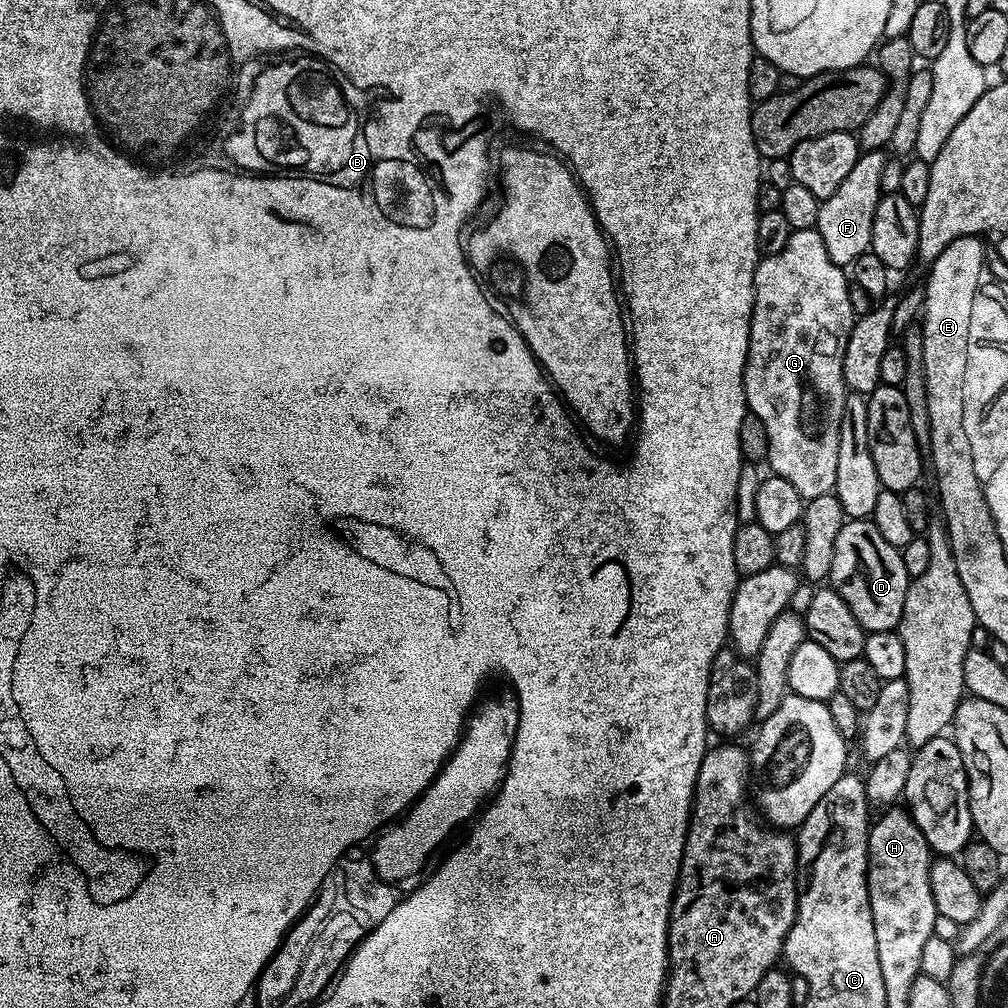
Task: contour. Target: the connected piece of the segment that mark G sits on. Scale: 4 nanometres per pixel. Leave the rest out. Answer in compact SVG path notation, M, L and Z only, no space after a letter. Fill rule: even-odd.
M812 226L792 230L782 250L765 255L757 264L754 274L754 306L744 367L744 393L748 399L748 410L753 417L756 415L760 419L768 435L767 466L772 467L770 469L775 475L793 484L808 502L829 495L836 482L839 426L845 396L840 388L836 388L836 396L832 396L832 380L843 380L843 355L854 321L849 283L845 269L830 260L822 236ZM825 377L828 378L828 388L816 388L816 380L824 384Z

